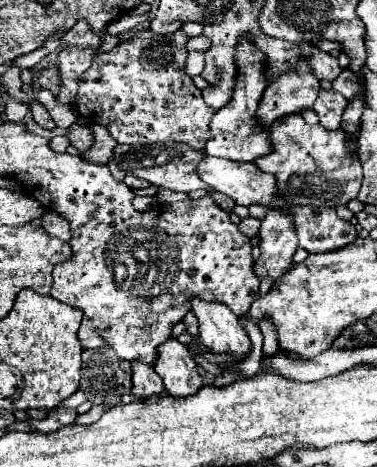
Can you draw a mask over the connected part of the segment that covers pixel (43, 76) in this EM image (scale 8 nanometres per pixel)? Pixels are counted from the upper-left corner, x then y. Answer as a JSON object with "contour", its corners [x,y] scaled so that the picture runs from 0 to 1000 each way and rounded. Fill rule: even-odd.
{"contour":[[[133,143],[133,148],[122,148],[122,152],[106,156],[106,182],[122,186],[122,191],[133,191],[143,203],[154,199],[159,169],[154,169],[154,152],[149,152],[149,143]]]}

